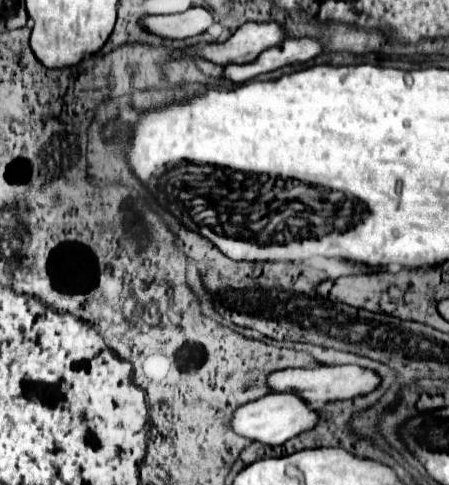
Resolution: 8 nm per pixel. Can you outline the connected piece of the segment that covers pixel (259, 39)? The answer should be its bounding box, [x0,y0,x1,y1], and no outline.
[185,23,287,65]

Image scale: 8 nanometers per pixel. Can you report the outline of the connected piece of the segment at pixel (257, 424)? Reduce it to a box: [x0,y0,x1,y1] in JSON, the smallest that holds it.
[229,393,317,447]

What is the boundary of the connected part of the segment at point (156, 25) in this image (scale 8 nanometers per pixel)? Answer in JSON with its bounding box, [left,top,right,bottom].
[143,7,217,39]

